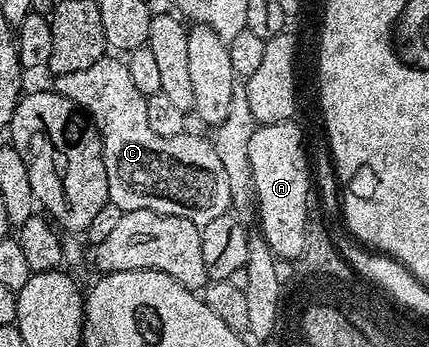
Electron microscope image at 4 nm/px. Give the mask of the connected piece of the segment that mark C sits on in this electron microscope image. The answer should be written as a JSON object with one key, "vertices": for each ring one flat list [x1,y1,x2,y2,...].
{"vertices":[[111,57,94,61,90,69,78,69,78,73,66,73,55,76,55,90,66,98,74,100,92,120,96,132,102,141,102,153,106,165,106,185,108,186,108,202,123,212,146,209,163,215,186,217,186,221,194,221,203,225,214,221,214,217,229,214,232,207,230,184,226,182,226,169,222,169,222,160,214,150,211,142,200,135,185,133,178,137,158,137,146,125,146,96,138,93,128,72,127,62]]}

